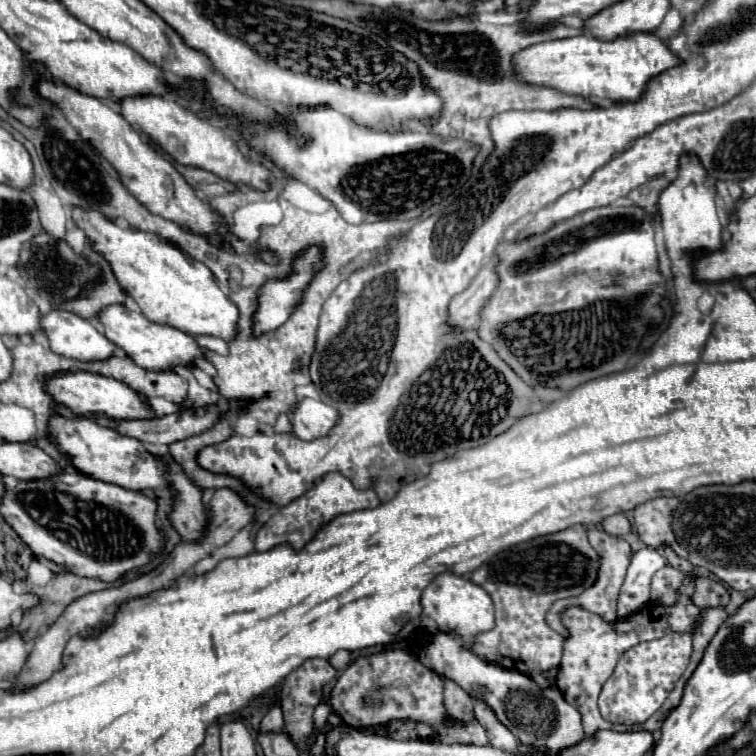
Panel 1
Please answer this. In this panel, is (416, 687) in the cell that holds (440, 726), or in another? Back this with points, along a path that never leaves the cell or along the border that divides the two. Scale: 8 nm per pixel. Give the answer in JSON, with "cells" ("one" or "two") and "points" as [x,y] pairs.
{"cells":"one","points":[[429,713],[429,697]]}

